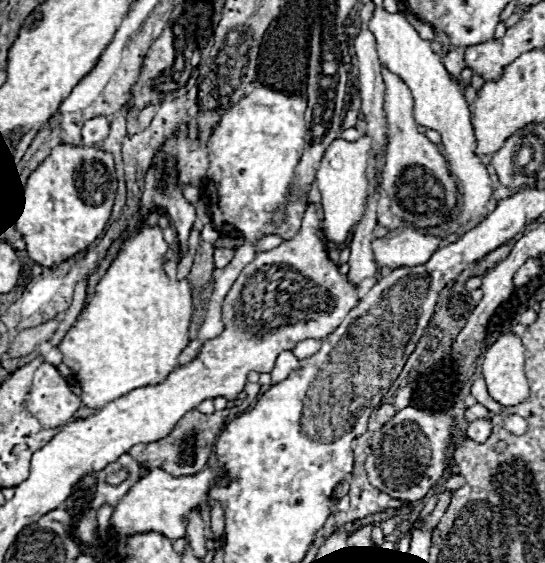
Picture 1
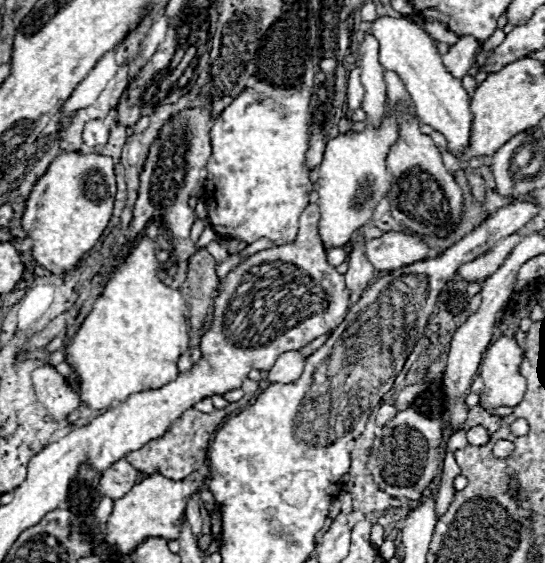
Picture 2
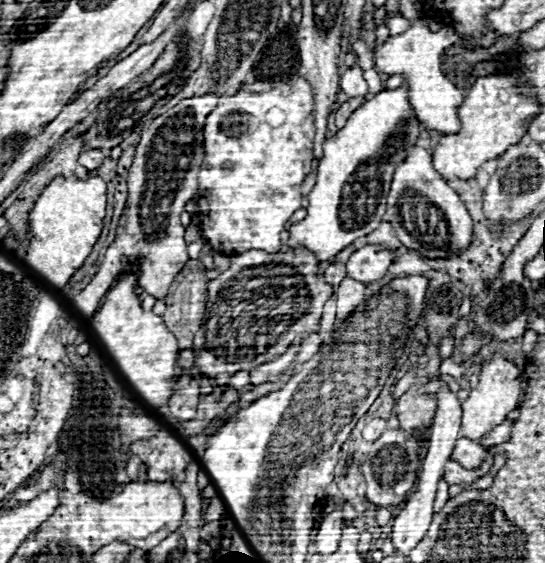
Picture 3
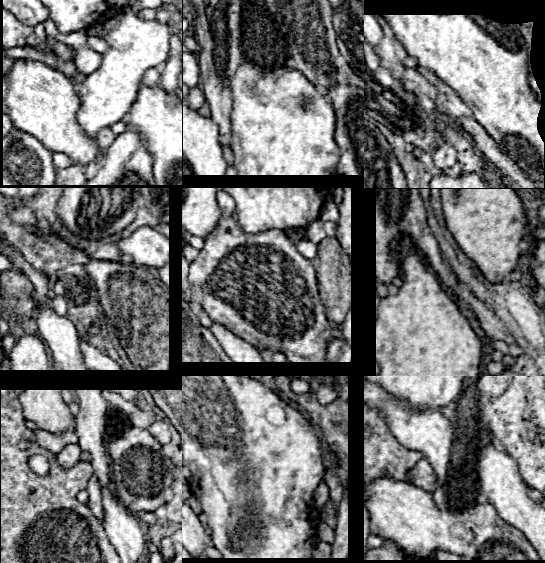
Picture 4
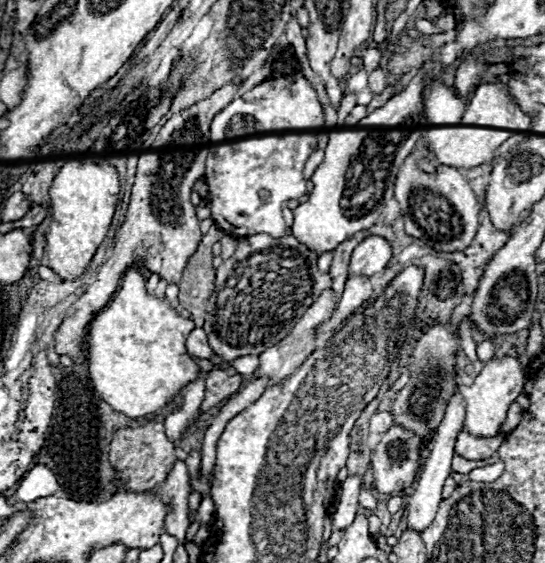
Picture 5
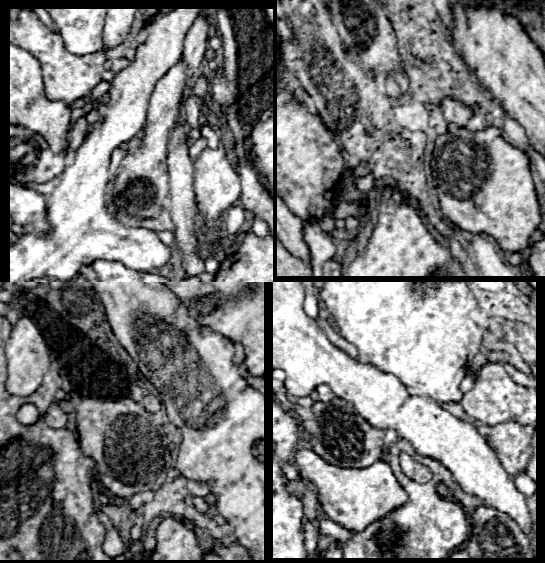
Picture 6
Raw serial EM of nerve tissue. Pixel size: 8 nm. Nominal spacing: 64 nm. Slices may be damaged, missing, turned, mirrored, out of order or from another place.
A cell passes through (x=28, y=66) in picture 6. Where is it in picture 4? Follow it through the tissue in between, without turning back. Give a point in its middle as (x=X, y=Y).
(x=40, y=102)

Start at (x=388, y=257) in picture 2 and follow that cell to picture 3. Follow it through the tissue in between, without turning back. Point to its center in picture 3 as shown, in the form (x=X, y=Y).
(x=371, y=263)

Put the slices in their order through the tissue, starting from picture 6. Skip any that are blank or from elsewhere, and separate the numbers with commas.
6, 1, 2, 4, 3, 5

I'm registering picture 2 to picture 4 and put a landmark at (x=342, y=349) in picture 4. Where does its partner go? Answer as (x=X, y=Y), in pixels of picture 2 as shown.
(x=189, y=363)

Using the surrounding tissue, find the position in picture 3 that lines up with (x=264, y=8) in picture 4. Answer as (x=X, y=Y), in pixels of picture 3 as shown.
(x=275, y=26)

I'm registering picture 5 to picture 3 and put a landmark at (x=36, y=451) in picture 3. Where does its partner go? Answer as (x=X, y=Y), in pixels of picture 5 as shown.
(x=20, y=457)

